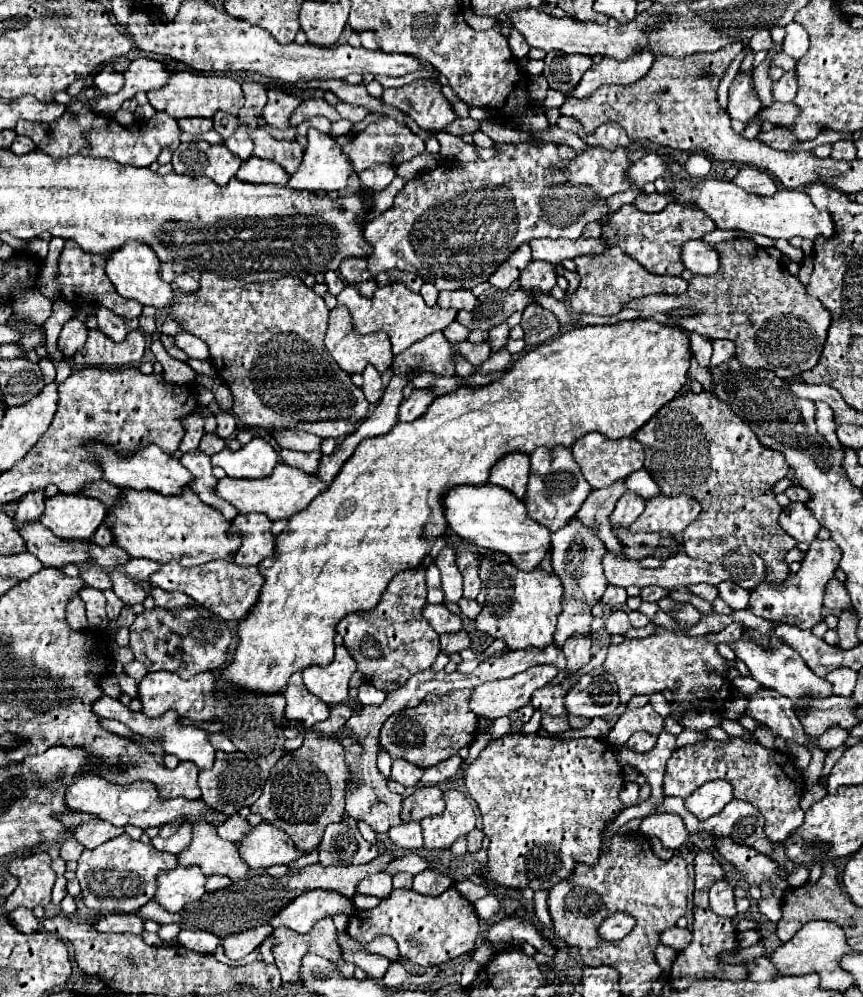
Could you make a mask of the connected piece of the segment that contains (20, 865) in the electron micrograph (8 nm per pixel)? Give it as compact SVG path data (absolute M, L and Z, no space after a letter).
M29 852L13 858L9 874L19 880L15 892L5 900L5 912L13 912L19 906L35 908L51 902L51 888L55 884L55 872L51 870L51 858L47 852Z

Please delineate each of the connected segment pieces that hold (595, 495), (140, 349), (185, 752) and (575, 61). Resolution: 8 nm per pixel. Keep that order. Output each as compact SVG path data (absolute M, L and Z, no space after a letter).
M617 480L615 484L603 488L603 490L591 490L591 494L587 496L583 508L575 514L575 518L583 524L583 526L591 526L595 530L595 534L599 536L599 540L605 544L605 548L609 552L617 552L623 550L619 548L619 540L615 540L615 534L609 526L609 516L617 504L617 500L621 498L621 494L625 492L625 480Z
M89 330L85 346L75 352L77 366L135 366L145 354L145 336L141 330L131 330L123 342L113 342L101 330Z
M103 696L99 702L95 702L93 710L95 710L95 714L99 714L101 718L119 720L119 722L127 724L135 734L145 736L145 738L149 738L149 740L155 740L155 742L163 744L167 754L175 754L179 760L193 762L193 764L197 764L199 770L211 768L211 764L213 764L213 760L215 760L215 750L213 750L213 746L211 746L209 740L207 740L207 732L201 730L201 728L195 728L195 726L181 724L181 718L179 718L179 714L177 714L175 710L165 712L165 714L159 716L159 718L147 718L143 712L133 712L133 710L129 710L127 706L123 706L119 700L111 698L111 696Z
M553 50L553 52L547 52L545 56L543 76L547 78L553 90L559 90L569 96L581 82L581 76L591 68L591 64L593 60L589 56L563 54L563 52Z

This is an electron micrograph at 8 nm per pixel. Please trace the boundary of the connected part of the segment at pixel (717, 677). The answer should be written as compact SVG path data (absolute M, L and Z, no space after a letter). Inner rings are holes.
M677 604L669 616L679 624L677 630L659 626L657 634L653 636L643 640L623 640L619 646L609 646L605 668L617 680L621 704L627 704L635 694L655 694L663 690L671 690L675 694L673 704L677 704L677 708L671 708L671 712L689 710L701 700L729 700L733 696L731 684L727 680L729 666L727 660L719 654L717 644L707 642L703 636L685 636L683 632L685 628L699 624L703 614L691 604ZM677 634L685 636L685 640L677 640Z

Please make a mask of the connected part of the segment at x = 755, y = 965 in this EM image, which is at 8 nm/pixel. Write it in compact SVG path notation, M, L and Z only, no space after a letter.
M759 956L755 960L749 960L747 964L747 972L749 972L749 980L773 980L775 978L775 966L771 966L771 960L767 956Z

